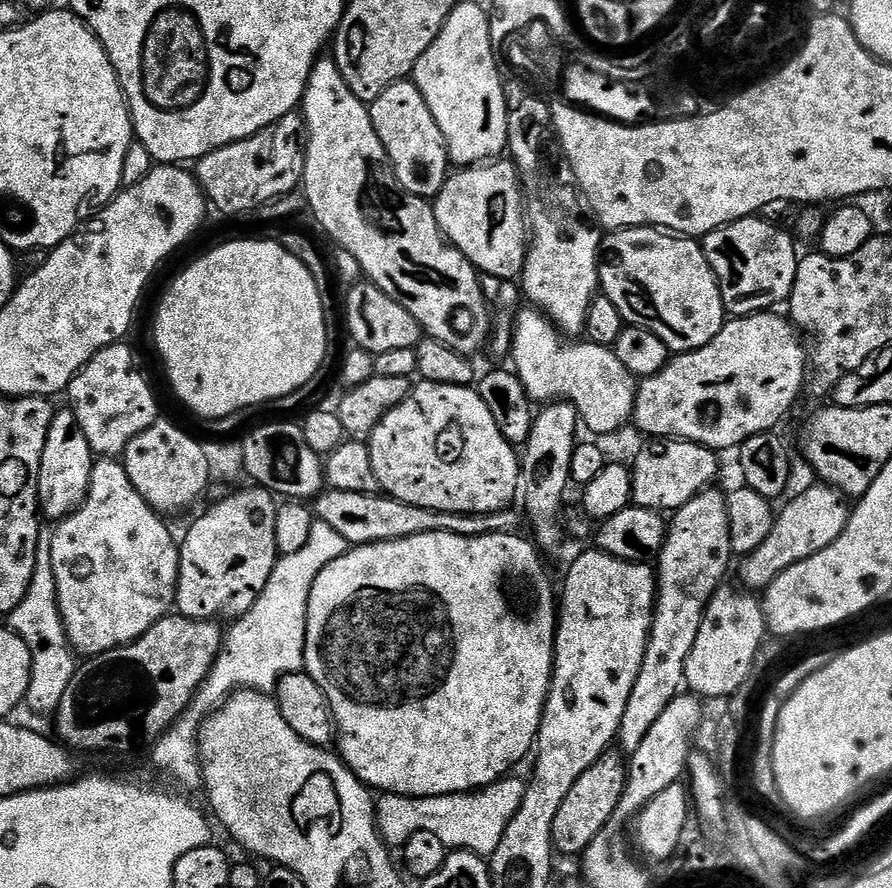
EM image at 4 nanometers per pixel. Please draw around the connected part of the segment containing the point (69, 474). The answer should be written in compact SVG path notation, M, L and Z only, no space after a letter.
M70 410L53 411L50 430L46 434L46 446L42 450L42 462L38 470L38 494L40 500L40 514L45 521L59 522L65 520L71 512L79 508L80 503L88 493L88 482L92 473L94 453L90 442L86 442L86 434L82 434L82 426L78 426L78 418Z

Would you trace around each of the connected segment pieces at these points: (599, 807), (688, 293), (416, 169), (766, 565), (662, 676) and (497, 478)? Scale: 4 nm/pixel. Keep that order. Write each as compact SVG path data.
M609 750L602 758L598 758L598 762L594 762L594 766L590 766L590 770L586 770L586 774L578 778L578 782L574 782L570 794L562 798L562 806L558 806L558 814L554 814L553 849L559 855L561 852L564 856L583 857L590 842L598 838L602 829L608 826L614 810L618 810L618 802L622 802L622 794L627 781L626 760L619 751Z
M621 228L612 230L607 233L600 241L600 288L603 295L610 298L610 302L614 302L614 306L618 306L618 310L622 314L625 325L633 328L645 328L654 334L658 334L658 338L662 338L662 342L666 342L666 346L673 353L693 352L702 346L706 346L714 337L722 330L722 326L726 322L726 313L724 303L722 302L722 294L720 287L716 281L714 270L710 266L710 262L706 258L703 247L695 239L685 238L679 234L669 234L667 231L654 228Z
M408 78L399 80L368 104L368 113L392 163L396 181L410 194L431 201L448 180L450 161L442 130L438 130L438 122L434 122L434 114L430 114L430 106L426 106L426 98L422 98L418 86Z
M816 482L813 488L800 492L788 505L777 511L774 530L770 530L766 542L758 546L748 556L739 561L739 583L753 593L763 593L790 566L818 554L818 550L826 550L842 530L846 530L846 522L850 515L850 504L835 488L828 487L823 482Z
M716 491L699 492L694 499L686 502L686 506L676 511L668 525L668 537L662 546L662 554L658 561L656 611L652 614L652 629L648 635L646 654L642 658L642 670L638 670L638 682L634 682L634 690L630 690L630 702L626 702L626 714L622 714L618 744L621 744L619 747L625 753L631 754L634 750L638 750L638 746L642 746L642 738L650 734L650 726L658 722L662 710L670 706L674 697L681 695L685 687L686 658L690 658L690 650L694 650L694 638L698 638L698 626L702 626L704 611L711 602L712 595L725 583L724 575L728 572L728 563L733 563L726 496L723 491L721 493Z
M420 380L412 393L390 414L374 426L367 441L370 462L374 462L374 474L378 474L381 489L395 500L410 502L414 506L429 508L435 512L457 512L463 516L489 516L505 511L520 492L521 457L517 449L498 430L486 402L479 391L469 386L446 386L429 380Z

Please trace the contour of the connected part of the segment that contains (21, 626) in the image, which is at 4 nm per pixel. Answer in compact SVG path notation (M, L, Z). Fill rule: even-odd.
M42 534L38 538L38 558L34 566L34 578L30 578L30 586L26 590L26 598L14 606L14 610L6 618L6 626L17 632L26 642L26 650L30 650L30 686L24 695L24 704L32 712L55 713L62 702L62 694L70 686L70 678L74 678L78 667L77 653L72 650L68 640L66 626L62 622L58 606L58 592L54 578L54 566L50 562L50 546L52 537Z

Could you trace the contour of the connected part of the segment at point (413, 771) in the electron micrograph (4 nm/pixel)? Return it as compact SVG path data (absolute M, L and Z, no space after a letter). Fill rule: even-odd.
M431 532L430 534L418 534L410 538L398 538L390 542L378 542L377 544L361 544L349 547L342 558L334 558L318 574L314 586L310 590L310 602L308 603L308 617L306 618L306 642L304 643L304 666L303 671L308 673L314 682L326 694L328 705L332 711L332 722L334 725L334 744L338 749L338 755L344 761L344 765L350 769L355 776L369 790L375 790L383 794L402 794L403 796L452 796L455 792L475 792L488 785L496 783L497 780L505 779L508 772L515 764L524 760L524 755L533 751L536 737L540 734L540 723L544 717L544 703L548 701L548 692L552 688L552 667L556 665L556 622L558 619L558 592L552 589L552 580L544 569L544 560L541 549L537 548L531 539L523 540L512 532L490 532L486 536L459 536L458 534L446 534L445 532Z

